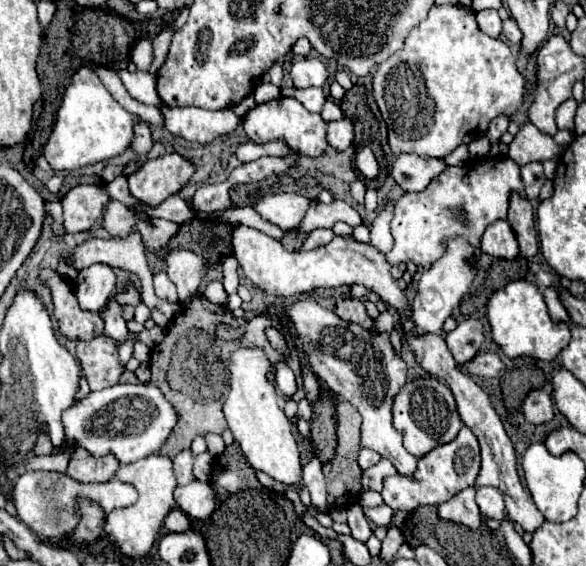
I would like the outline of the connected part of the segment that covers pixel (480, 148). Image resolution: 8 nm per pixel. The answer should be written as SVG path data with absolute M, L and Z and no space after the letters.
M482 136L478 140L472 140L468 146L470 146L472 156L486 156L490 152L490 142L488 142L486 136Z

